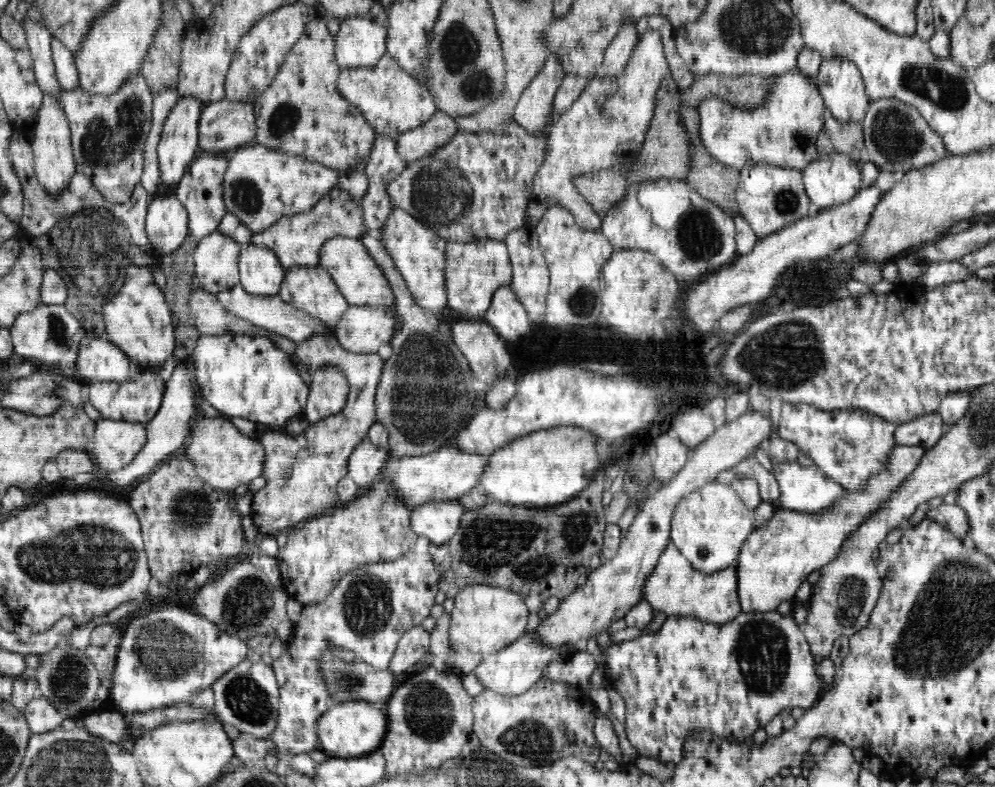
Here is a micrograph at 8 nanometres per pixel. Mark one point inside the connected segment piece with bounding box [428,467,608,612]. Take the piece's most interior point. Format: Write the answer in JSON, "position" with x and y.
{"position":[539,553]}

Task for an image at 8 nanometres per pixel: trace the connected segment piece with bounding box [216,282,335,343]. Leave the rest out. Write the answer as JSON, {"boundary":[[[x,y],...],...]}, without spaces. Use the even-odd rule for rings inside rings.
{"boundary":[[[241,283],[235,284],[228,290],[222,290],[216,294],[217,300],[234,316],[244,319],[252,324],[254,327],[266,329],[272,334],[276,333],[280,336],[286,337],[295,343],[306,340],[314,333],[324,333],[324,335],[334,335],[335,329],[332,326],[324,326],[313,318],[313,316],[306,315],[302,311],[284,303],[279,295],[276,296],[258,296],[246,292]]]}

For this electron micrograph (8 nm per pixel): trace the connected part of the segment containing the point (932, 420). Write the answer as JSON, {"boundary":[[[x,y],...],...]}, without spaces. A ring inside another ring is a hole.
{"boundary":[[[937,412],[919,416],[895,428],[896,444],[932,448],[944,436],[944,421]]]}

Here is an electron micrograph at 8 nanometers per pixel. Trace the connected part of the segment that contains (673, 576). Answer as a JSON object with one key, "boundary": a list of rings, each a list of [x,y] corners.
{"boundary":[[[670,540],[659,556],[658,562],[647,576],[641,593],[653,610],[664,612],[666,616],[689,616],[710,624],[724,624],[734,620],[741,613],[737,593],[737,560],[714,574],[703,574],[692,568],[690,561]]]}

